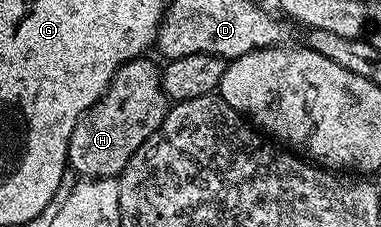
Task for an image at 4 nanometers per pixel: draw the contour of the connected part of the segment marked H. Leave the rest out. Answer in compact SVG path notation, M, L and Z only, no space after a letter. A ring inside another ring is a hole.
M148 57L132 59L116 70L104 96L74 125L68 146L68 167L77 176L84 179L119 176L133 153L160 128L170 106L160 84L160 72L161 68L155 67Z

